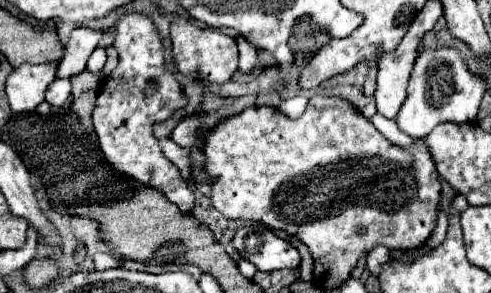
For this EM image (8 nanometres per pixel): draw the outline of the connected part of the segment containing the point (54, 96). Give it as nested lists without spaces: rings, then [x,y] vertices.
[[[54,79],[46,89],[46,101],[60,107],[70,99],[70,79]]]

